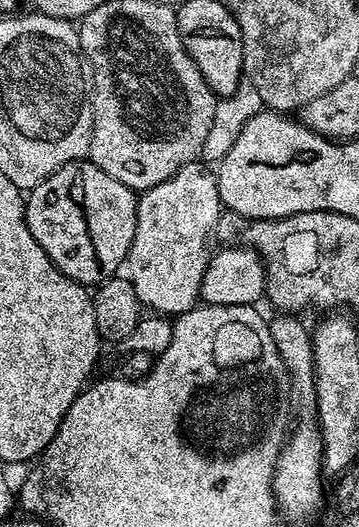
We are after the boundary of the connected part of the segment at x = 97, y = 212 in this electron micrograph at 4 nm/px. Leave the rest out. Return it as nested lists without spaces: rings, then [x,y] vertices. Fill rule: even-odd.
[[[87,158],[68,162],[44,182],[29,189],[24,200],[26,225],[44,254],[68,278],[97,286],[119,275],[136,234],[138,196],[135,189],[116,182]]]

